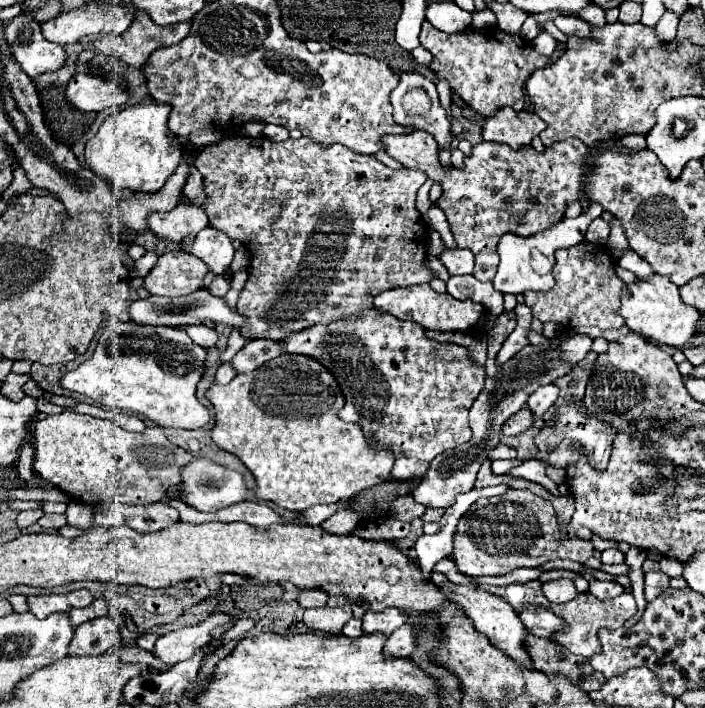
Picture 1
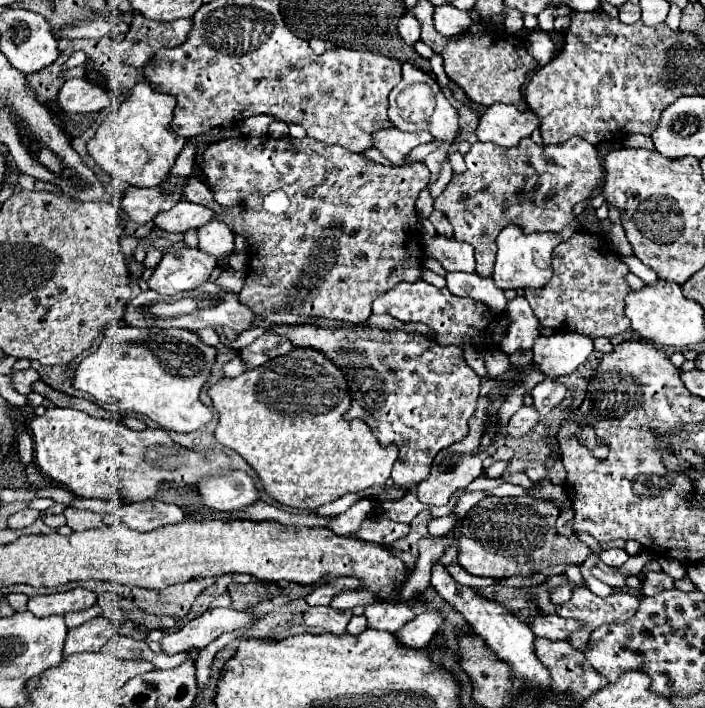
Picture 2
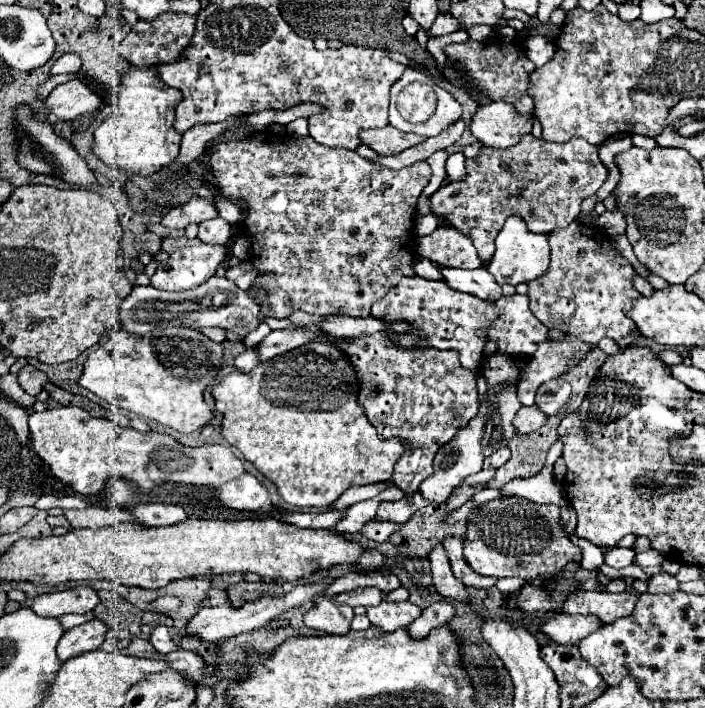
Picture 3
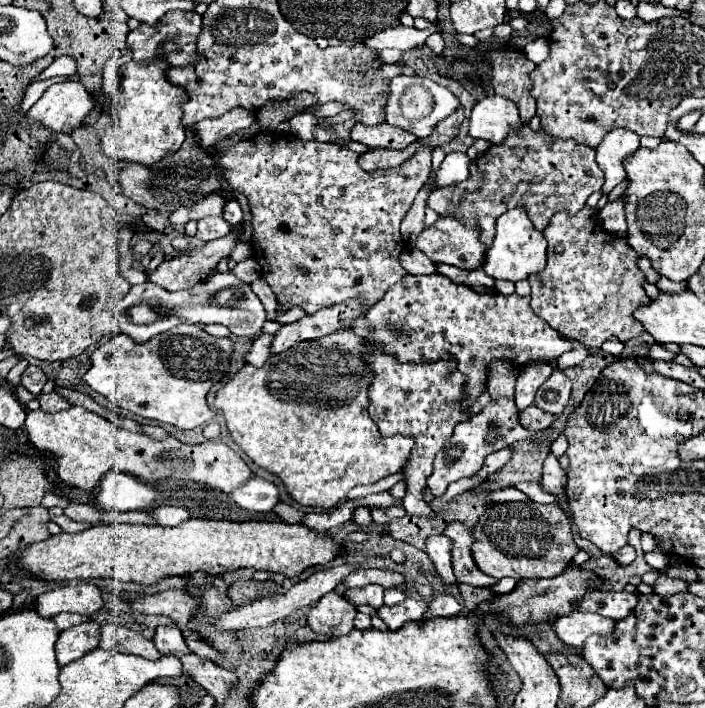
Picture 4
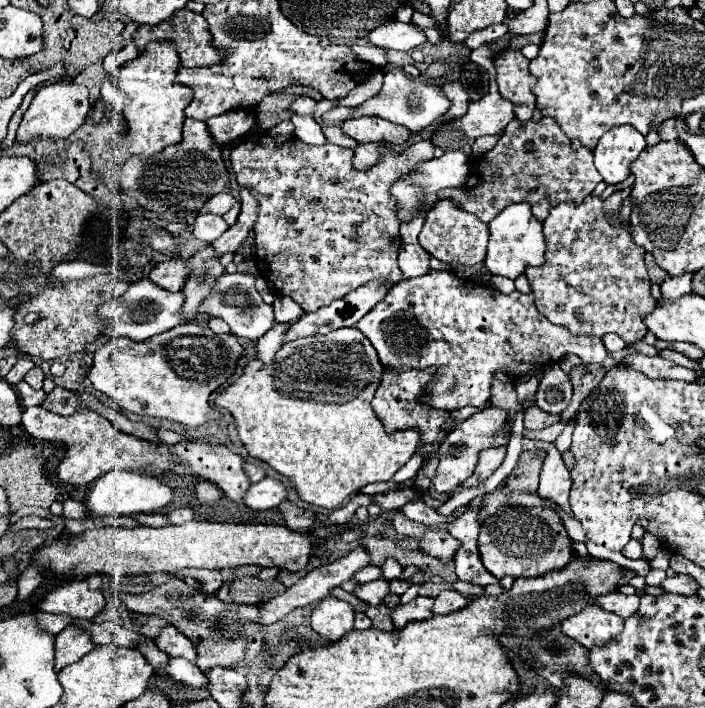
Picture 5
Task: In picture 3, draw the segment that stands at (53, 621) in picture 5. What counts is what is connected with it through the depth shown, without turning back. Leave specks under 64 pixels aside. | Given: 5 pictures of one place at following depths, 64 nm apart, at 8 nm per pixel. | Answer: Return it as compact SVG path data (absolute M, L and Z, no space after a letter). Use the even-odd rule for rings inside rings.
M88 612L88 614L64 614L64 616L60 618L60 622L62 622L64 630L70 630L72 626L84 624L84 622L92 620L92 618L94 618L94 612Z

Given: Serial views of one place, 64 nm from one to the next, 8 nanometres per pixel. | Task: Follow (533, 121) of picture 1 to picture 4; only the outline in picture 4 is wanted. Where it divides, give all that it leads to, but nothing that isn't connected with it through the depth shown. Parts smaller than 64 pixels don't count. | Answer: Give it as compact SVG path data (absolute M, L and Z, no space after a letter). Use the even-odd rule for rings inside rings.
M488 96L480 100L472 108L470 116L470 136L488 140L490 144L502 144L512 130L520 130L524 124L518 116L518 108L502 98L502 96Z

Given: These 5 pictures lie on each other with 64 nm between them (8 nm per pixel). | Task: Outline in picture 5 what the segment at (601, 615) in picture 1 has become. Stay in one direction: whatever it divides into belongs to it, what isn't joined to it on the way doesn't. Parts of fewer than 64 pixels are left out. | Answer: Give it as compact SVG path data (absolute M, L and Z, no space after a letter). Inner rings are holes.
M618 590L610 592L606 596L594 596L590 600L592 606L600 606L600 608L604 608L608 612L614 612L620 618L632 616L632 612L636 612L636 608L638 608L638 602L640 602L638 594L626 595L618 592Z

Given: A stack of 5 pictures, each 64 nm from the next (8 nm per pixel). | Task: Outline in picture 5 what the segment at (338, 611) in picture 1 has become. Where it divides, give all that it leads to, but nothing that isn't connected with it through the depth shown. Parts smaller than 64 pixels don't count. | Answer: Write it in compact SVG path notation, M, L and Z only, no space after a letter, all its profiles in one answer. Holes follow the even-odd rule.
M326 596L312 610L310 626L326 640L340 640L354 628L354 608L334 596Z

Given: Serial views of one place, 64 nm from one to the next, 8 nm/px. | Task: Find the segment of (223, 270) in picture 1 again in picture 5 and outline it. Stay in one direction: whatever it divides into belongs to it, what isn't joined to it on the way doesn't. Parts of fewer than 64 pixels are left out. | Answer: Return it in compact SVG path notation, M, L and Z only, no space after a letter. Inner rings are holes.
M200 214L200 216L196 216L196 224L194 224L194 232L192 234L198 240L216 240L226 230L228 230L228 224L224 222L222 216L216 216L216 214Z

